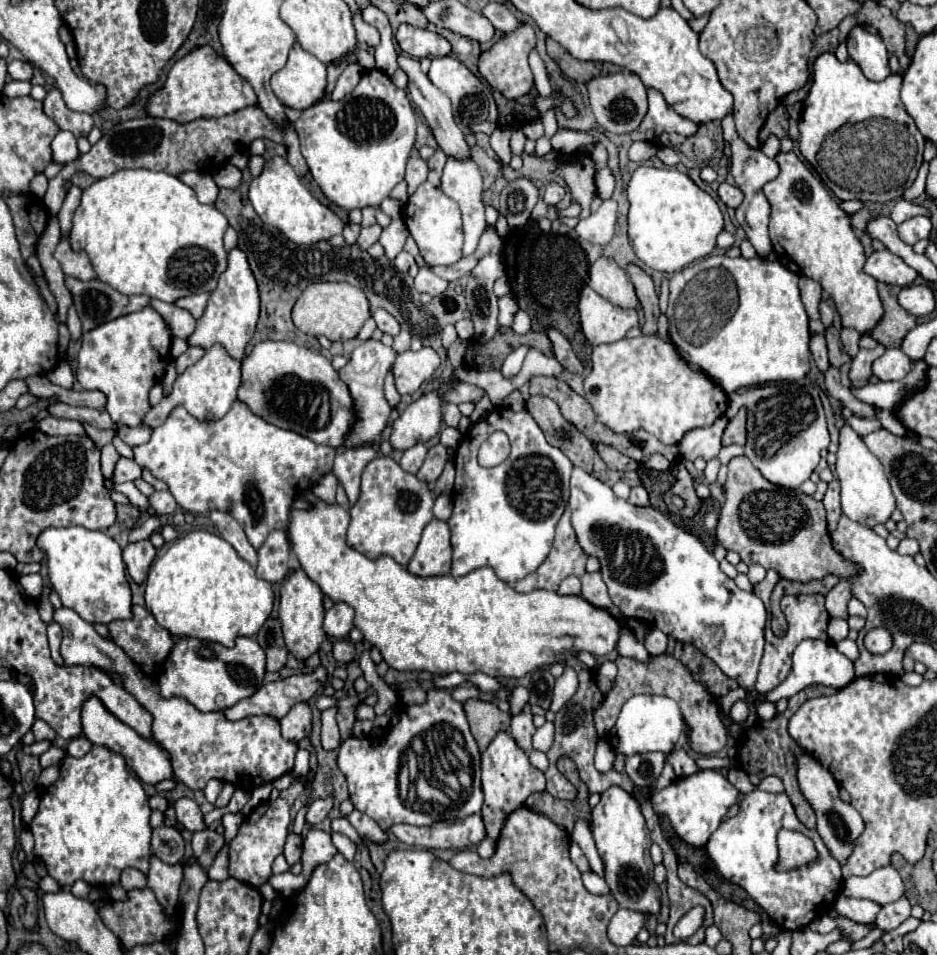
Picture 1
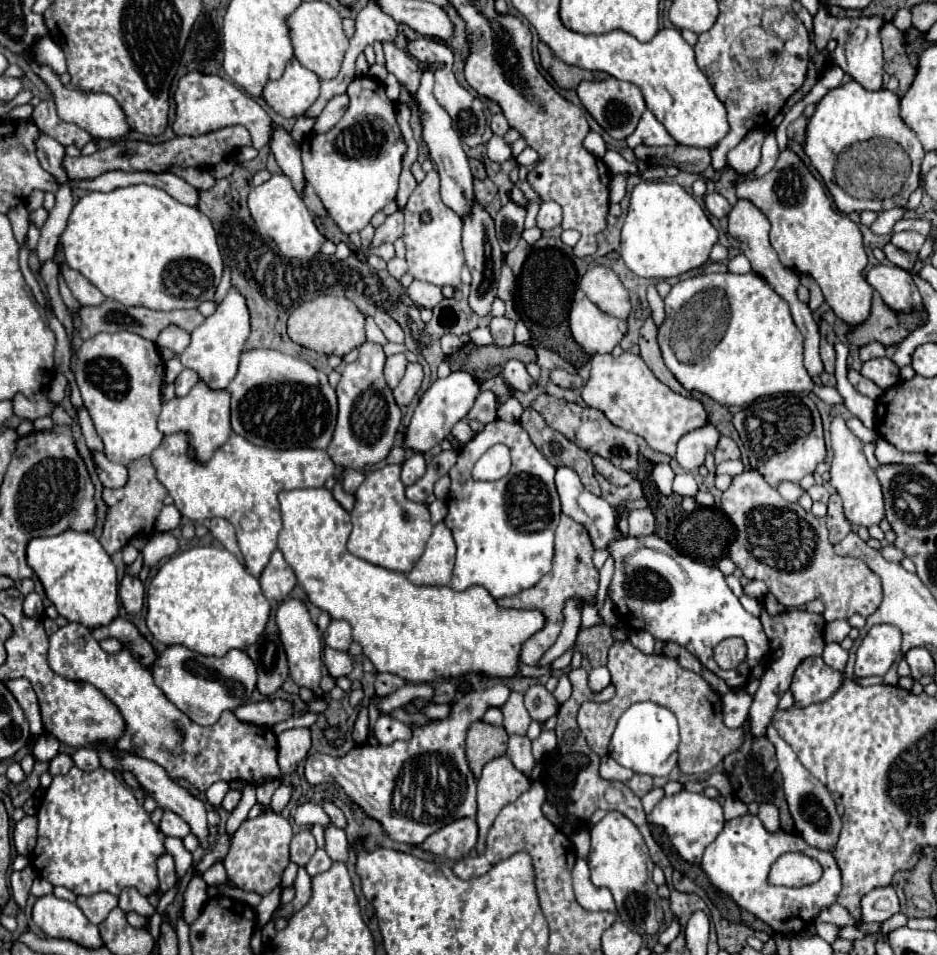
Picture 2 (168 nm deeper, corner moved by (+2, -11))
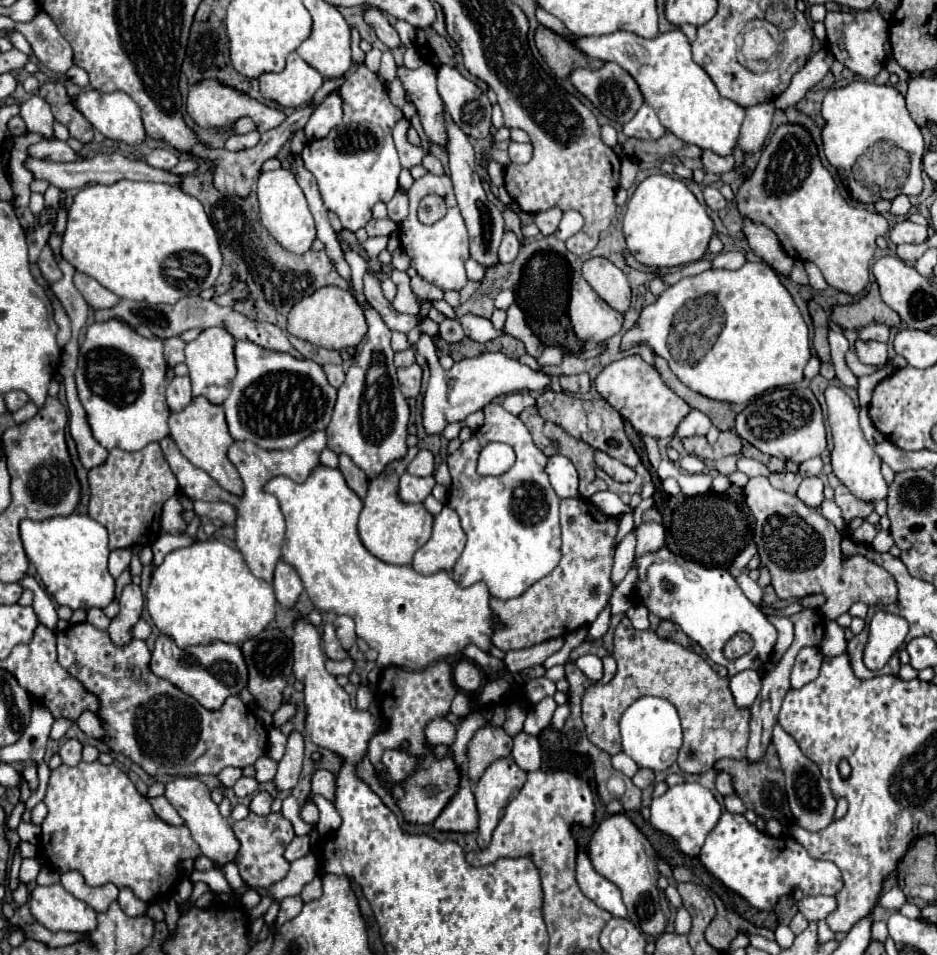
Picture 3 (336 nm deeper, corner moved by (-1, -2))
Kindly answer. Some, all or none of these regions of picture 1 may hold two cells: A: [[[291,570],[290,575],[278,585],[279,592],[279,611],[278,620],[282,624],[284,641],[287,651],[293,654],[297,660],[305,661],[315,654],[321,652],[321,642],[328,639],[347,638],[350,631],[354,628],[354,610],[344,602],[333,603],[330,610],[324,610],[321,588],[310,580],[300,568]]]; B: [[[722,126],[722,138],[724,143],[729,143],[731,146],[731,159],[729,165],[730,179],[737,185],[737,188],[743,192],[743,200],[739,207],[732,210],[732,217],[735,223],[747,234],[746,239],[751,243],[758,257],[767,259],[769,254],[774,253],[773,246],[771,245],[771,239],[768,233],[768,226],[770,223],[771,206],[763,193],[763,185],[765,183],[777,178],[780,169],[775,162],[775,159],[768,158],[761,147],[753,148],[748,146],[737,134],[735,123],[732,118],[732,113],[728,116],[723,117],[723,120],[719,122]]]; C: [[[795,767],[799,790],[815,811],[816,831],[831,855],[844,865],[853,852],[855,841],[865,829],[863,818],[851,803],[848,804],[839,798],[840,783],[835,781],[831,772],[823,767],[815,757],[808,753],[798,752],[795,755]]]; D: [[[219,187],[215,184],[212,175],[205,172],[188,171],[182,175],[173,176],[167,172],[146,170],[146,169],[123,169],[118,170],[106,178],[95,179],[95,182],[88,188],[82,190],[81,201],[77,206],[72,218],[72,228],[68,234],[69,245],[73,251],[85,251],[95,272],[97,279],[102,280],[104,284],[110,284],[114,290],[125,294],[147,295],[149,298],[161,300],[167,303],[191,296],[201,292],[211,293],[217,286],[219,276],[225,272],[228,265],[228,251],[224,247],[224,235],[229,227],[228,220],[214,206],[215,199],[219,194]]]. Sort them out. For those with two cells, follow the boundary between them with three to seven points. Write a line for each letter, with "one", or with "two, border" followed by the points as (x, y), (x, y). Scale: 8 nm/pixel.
A: two, border (326, 611), (323, 615), (322, 629), (328, 638)
B: one
C: one
D: two, border (176, 177), (185, 183), (202, 203), (211, 203), (213, 205)

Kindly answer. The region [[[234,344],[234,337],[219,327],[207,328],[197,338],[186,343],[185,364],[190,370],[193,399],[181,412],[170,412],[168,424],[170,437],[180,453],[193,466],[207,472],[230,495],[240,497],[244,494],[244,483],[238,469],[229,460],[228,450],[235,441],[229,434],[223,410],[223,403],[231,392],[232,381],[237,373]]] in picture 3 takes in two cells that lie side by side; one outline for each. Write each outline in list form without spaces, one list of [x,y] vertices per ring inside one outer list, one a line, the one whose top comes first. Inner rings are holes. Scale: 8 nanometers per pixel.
[[[213,327],[201,331],[194,340],[186,343],[185,364],[190,370],[192,397],[203,397],[212,405],[223,405],[228,398],[237,366],[234,357],[235,340],[224,328]]]
[[[203,397],[193,398],[189,406],[186,406],[181,412],[170,412],[168,424],[170,437],[172,437],[172,440],[178,446],[180,453],[193,466],[207,472],[230,495],[240,497],[244,494],[242,477],[240,477],[238,469],[230,462],[228,456],[228,450],[235,441],[229,434],[223,405],[212,405]]]

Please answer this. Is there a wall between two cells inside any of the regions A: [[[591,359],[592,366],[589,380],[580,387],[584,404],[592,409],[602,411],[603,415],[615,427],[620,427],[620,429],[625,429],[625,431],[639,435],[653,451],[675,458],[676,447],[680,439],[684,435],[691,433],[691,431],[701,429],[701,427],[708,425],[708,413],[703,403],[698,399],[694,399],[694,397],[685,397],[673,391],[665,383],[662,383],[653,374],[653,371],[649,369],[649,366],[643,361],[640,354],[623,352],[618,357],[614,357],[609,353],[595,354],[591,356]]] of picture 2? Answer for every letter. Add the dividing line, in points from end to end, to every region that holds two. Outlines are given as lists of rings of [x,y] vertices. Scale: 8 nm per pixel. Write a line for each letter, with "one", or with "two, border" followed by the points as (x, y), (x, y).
A: one

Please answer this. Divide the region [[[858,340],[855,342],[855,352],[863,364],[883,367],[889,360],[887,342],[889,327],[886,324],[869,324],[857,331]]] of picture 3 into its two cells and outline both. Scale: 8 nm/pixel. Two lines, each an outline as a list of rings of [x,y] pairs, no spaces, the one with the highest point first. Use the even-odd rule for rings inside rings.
[[[869,324],[857,331],[861,340],[874,340],[875,342],[887,343],[889,340],[889,327],[886,324]]]
[[[858,337],[855,342],[855,352],[863,364],[883,367],[887,364],[886,361],[889,360],[886,345],[883,342],[865,341]]]

